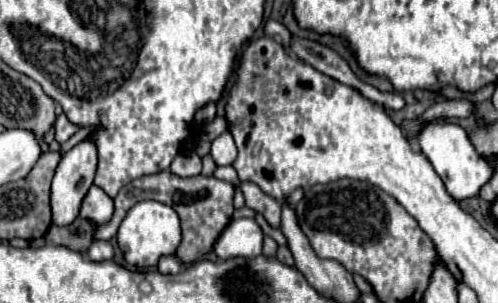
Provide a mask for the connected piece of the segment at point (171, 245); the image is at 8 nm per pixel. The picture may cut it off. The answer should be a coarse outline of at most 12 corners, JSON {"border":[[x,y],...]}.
{"border":[[156,200],[134,204],[118,228],[126,262],[154,268],[174,254],[178,214]]}

